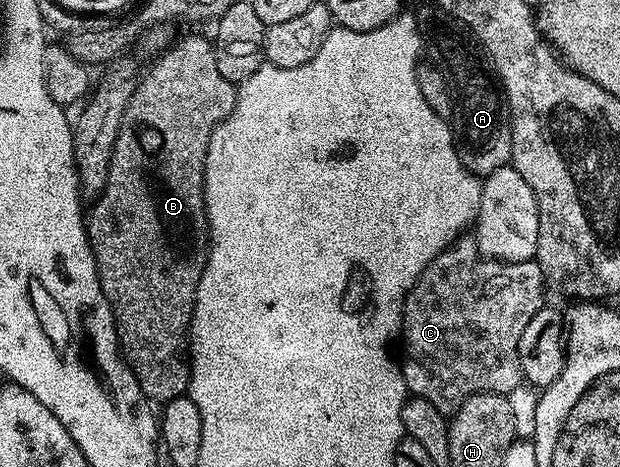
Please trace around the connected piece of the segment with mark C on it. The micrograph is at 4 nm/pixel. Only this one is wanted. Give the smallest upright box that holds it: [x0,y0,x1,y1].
[399,236,546,416]

